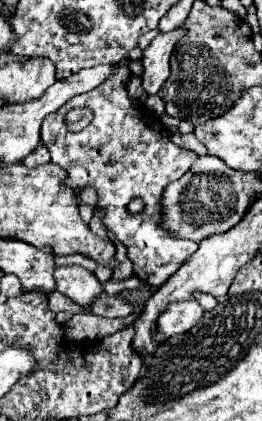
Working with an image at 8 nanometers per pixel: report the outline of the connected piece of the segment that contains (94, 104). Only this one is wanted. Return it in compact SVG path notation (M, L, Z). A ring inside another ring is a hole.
M117 66L115 74L105 80L105 84L97 86L89 94L71 98L69 104L43 120L41 142L49 148L51 162L59 164L67 172L63 184L73 188L77 198L85 186L93 186L97 190L93 214L99 214L103 226L125 244L135 276L153 286L161 286L199 248L195 242L169 242L159 220L163 188L181 178L193 166L197 154L173 144L163 122L129 98L129 80L131 70ZM73 108L89 108L93 112L89 128L83 128L81 132L69 132L69 128L65 128L65 116ZM133 198L143 198L143 212L133 214L127 210L127 204Z

